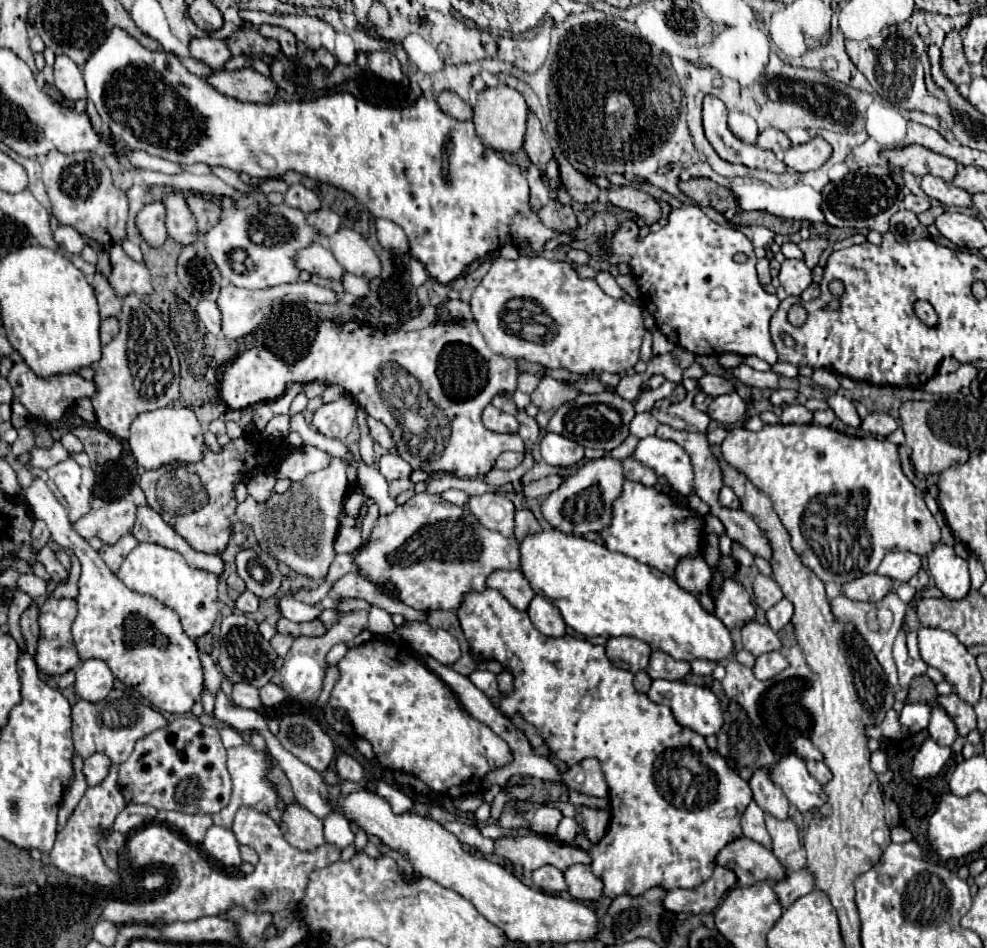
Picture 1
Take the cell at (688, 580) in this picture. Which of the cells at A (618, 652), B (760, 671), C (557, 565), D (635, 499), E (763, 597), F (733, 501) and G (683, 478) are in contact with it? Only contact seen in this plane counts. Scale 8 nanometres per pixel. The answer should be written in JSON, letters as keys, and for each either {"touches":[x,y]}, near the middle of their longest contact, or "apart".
{"A":"apart","B":"apart","C":{"touches":[684,589]},"D":{"touches":[681,560]},"E":"apart","F":"apart","G":"apart"}

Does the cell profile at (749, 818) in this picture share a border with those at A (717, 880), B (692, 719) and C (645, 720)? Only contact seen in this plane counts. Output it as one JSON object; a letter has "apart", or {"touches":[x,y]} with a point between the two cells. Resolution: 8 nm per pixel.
{"A":"apart","B":"apart","C":{"touches":[741,819]}}

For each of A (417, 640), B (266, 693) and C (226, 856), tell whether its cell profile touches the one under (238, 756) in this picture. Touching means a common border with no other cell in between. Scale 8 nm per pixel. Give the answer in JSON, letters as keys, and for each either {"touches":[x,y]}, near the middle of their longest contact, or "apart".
{"A":"apart","B":"apart","C":{"touches":[222,825]}}

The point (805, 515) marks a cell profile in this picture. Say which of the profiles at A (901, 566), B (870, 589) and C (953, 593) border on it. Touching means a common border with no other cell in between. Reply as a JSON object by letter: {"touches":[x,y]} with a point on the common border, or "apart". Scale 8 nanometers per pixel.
{"A":{"touches":[898,550]},"B":{"touches":[859,577]},"C":{"touches":[932,549]}}

